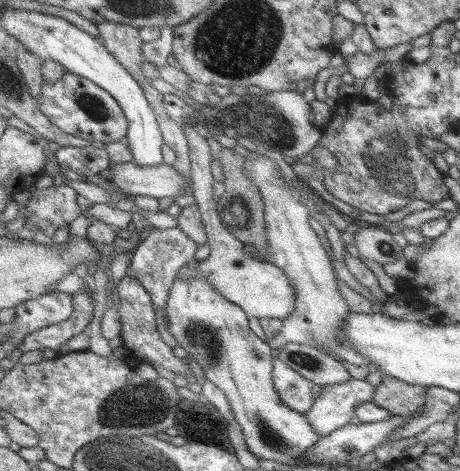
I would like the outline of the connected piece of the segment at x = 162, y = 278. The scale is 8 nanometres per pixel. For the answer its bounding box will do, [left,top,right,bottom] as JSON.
[125,227,199,309]

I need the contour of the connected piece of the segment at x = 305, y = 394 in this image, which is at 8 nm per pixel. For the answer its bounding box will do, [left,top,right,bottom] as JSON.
[271,357,323,414]

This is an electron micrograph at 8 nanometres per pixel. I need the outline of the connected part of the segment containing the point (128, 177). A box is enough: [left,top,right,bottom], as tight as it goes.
[109,162,190,198]

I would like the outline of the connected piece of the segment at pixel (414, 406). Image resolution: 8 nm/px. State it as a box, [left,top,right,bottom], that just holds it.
[371,375,427,417]

